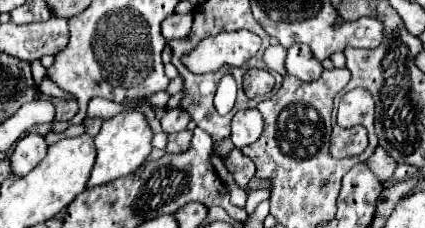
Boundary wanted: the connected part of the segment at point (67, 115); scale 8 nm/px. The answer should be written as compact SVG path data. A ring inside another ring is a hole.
M50 97L52 105L56 107L56 113L58 113L58 121L70 121L76 111L78 111L78 105L74 103L74 99L58 99L58 97Z

